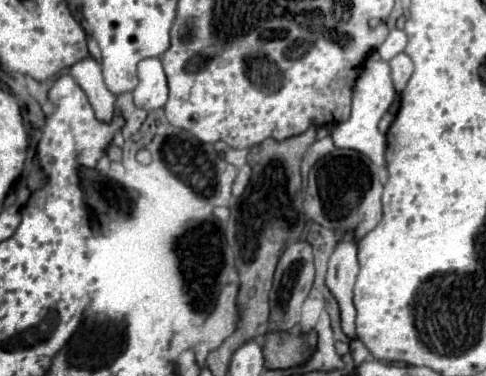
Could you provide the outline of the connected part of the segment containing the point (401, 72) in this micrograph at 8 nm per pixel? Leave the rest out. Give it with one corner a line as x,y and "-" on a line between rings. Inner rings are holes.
398,54
394,56
390,62
390,68
392,68
392,82
394,82
394,90
396,92
402,92
406,82
410,80
412,76
412,60
406,56
406,54

